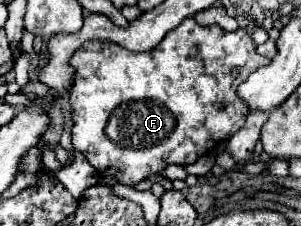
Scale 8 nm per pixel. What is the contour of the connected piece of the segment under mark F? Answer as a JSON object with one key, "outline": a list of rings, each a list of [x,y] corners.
{"outline":[[[185,18],[185,22],[181,22],[177,28],[173,28],[157,48],[149,50],[149,52],[131,52],[115,42],[85,42],[73,56],[71,56],[71,66],[75,66],[75,84],[69,90],[69,98],[71,98],[71,110],[73,110],[73,146],[77,150],[81,150],[87,160],[91,162],[91,166],[101,172],[101,174],[111,174],[115,176],[121,184],[127,186],[137,186],[143,178],[151,176],[151,174],[159,174],[167,164],[193,164],[197,158],[201,158],[203,154],[209,154],[217,148],[217,144],[221,144],[225,138],[233,136],[243,124],[245,124],[245,106],[241,106],[241,102],[237,102],[237,86],[241,82],[247,80],[247,76],[251,72],[255,72],[257,68],[269,64],[267,58],[257,54],[257,46],[251,40],[251,36],[243,30],[235,30],[235,32],[225,32],[221,26],[213,24],[213,26],[197,26],[197,22],[193,22],[193,18]]]}

